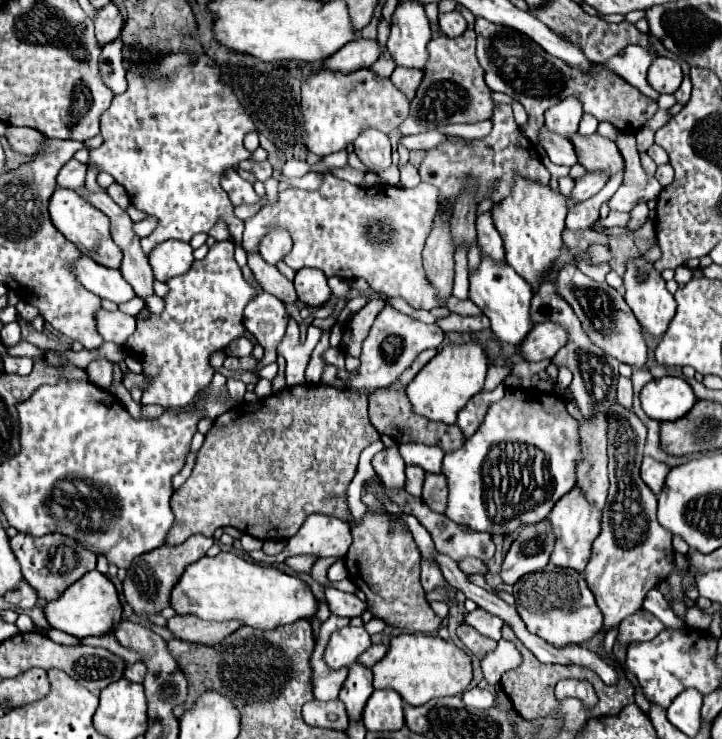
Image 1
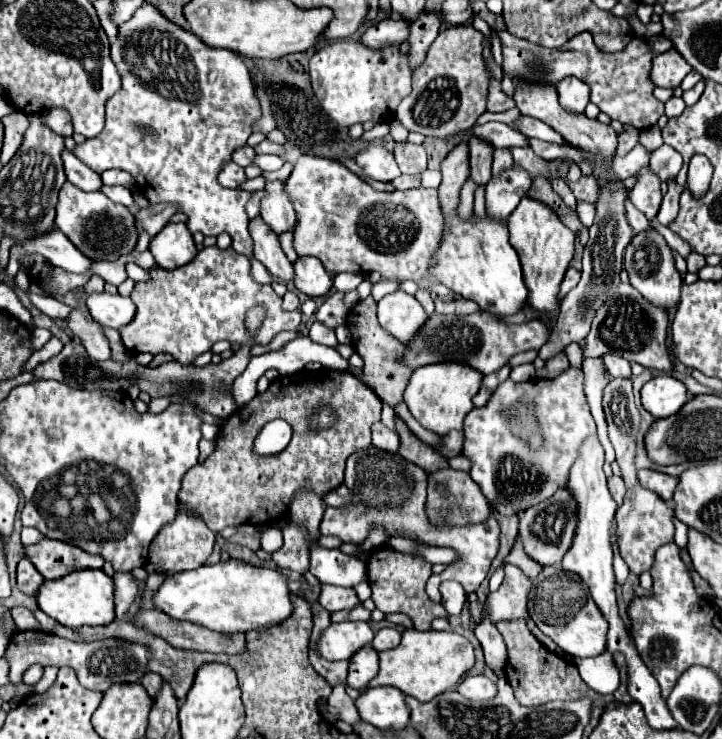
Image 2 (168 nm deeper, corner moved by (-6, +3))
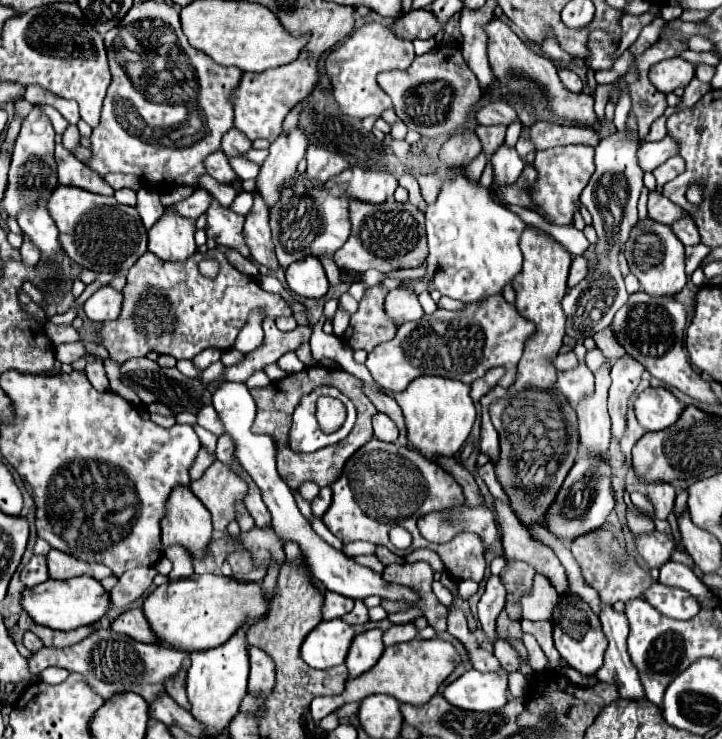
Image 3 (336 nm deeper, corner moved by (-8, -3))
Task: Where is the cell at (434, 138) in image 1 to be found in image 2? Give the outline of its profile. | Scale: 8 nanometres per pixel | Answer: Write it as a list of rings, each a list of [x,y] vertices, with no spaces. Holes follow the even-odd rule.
[[[496,121],[476,125],[476,127],[472,127],[470,133],[476,137],[480,135],[480,139],[492,143],[496,149],[498,147],[512,147],[512,145],[530,145],[530,139],[524,137],[524,133],[512,129],[504,123],[496,123]]]

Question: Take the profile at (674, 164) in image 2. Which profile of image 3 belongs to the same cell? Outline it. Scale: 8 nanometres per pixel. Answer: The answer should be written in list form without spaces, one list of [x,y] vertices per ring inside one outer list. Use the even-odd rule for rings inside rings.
[[[680,155],[670,157],[666,163],[662,163],[662,165],[654,171],[654,177],[656,177],[658,189],[660,189],[664,183],[668,183],[668,181],[676,179],[682,171],[684,171],[684,159],[682,159]]]

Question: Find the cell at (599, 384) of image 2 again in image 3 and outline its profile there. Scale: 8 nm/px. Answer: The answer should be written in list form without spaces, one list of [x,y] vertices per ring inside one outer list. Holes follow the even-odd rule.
[[[592,349],[592,351],[588,351],[588,355],[586,355],[586,365],[590,367],[590,371],[592,373],[596,373],[604,363],[606,363],[606,359],[604,359],[604,355],[602,355],[602,351],[600,349]]]

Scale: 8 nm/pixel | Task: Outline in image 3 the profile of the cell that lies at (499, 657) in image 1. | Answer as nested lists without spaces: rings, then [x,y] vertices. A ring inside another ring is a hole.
[[[492,575],[486,581],[486,591],[478,603],[478,621],[488,637],[488,641],[494,645],[496,643],[496,619],[500,615],[500,611],[504,609],[506,603],[506,589],[500,581],[500,577]]]

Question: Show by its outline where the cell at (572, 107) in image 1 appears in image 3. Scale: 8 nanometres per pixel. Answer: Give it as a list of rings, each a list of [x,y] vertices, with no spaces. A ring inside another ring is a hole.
[[[562,69],[562,71],[558,71],[558,73],[560,73],[560,79],[562,79],[564,87],[566,87],[570,93],[582,93],[584,83],[580,81],[580,77],[578,77],[574,71],[570,71],[570,69]]]

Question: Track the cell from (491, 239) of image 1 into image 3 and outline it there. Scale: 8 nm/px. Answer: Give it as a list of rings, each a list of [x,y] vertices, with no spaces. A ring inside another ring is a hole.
[[[502,145],[492,159],[492,167],[494,167],[494,183],[492,183],[492,191],[496,193],[502,185],[512,185],[518,181],[518,177],[522,175],[524,163],[518,157],[516,149]]]

